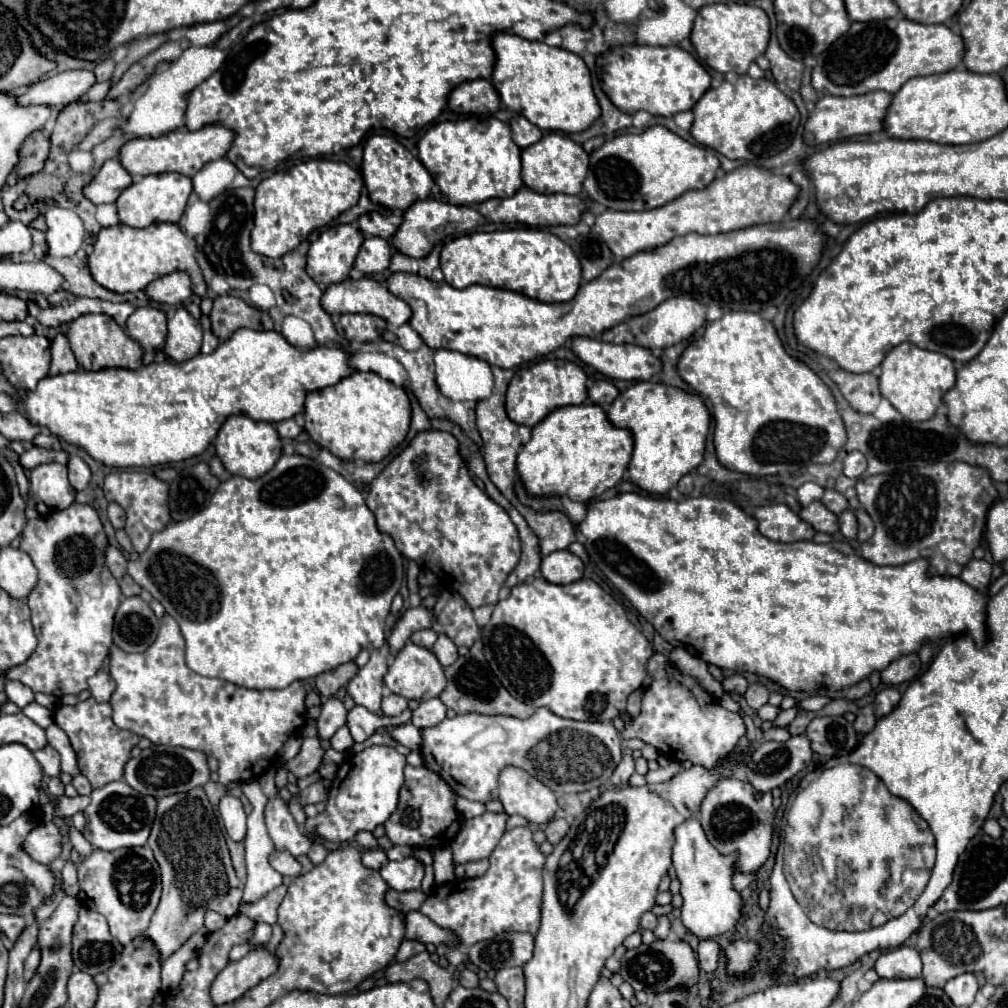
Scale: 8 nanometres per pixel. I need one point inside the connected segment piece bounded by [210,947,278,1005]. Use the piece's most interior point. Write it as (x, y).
(239, 976)

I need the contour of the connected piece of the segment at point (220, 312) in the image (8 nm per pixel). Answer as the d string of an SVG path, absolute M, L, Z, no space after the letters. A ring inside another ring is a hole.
M222 295L214 299L210 323L212 323L212 333L220 341L226 341L236 329L242 327L258 329L258 331L274 329L274 323L266 311L250 307L242 299L232 295Z

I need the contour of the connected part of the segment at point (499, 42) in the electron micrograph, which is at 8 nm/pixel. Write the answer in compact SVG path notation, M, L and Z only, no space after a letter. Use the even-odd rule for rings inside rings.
M496 33L492 49L496 63L490 81L500 95L500 101L510 111L524 115L542 131L564 133L584 131L596 117L600 117L590 71L576 53L570 53L562 47L550 47L542 41L526 41L510 33Z

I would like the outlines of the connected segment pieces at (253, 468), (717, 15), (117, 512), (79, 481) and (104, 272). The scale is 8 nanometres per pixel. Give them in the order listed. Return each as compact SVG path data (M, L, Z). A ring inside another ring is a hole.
M246 415L228 417L218 431L214 447L226 471L230 471L232 475L250 477L250 479L262 477L262 473L268 473L274 467L274 461L278 461L278 457L282 455L282 441L276 429L266 421L254 421Z
M704 5L698 9L698 15L694 19L694 27L690 33L690 41L696 49L696 55L712 69L720 73L746 73L750 63L760 57L770 39L770 21L768 15L754 5Z
M110 503L110 507L108 507L108 517L110 517L110 523L114 525L114 529L122 529L122 527L124 527L124 511L122 511L120 505Z
M70 453L68 459L68 479L76 491L82 491L90 483L90 467L76 453Z
M152 223L144 229L134 229L128 225L114 225L106 227L98 233L98 239L92 247L92 253L88 255L88 265L92 277L106 289L116 293L128 293L128 291L140 291L146 289L146 285L162 275L168 275L172 271L184 271L192 279L192 287L202 287L204 291L194 291L196 295L206 295L206 283L202 277L202 271L194 259L196 245L194 241L182 233L182 229L174 223Z

